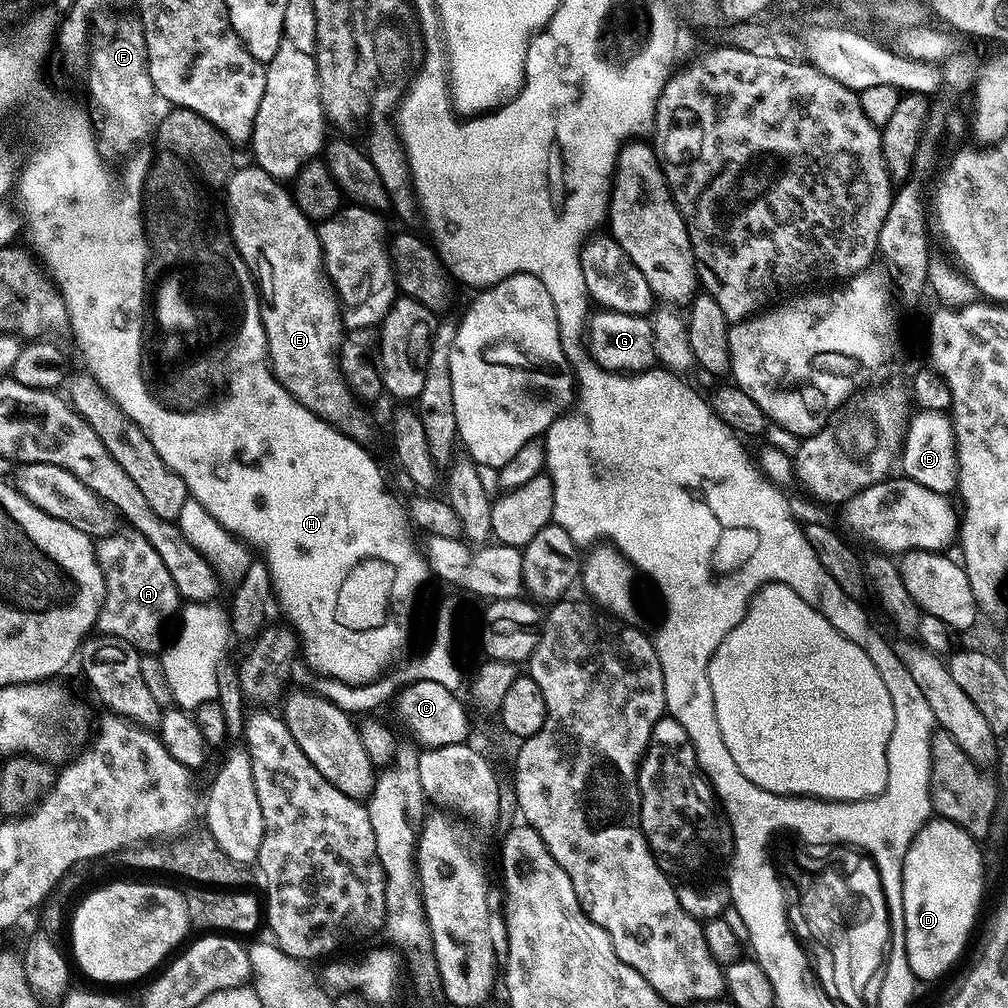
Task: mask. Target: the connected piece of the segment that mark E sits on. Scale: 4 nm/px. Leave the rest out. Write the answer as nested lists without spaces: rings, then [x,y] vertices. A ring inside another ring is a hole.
[[[255,166],[237,167],[228,178],[226,191],[226,211],[232,230],[232,241],[236,244],[240,257],[254,266],[254,275],[258,281],[262,301],[260,317],[268,338],[268,358],[272,372],[279,377],[291,395],[307,405],[314,415],[321,416],[327,424],[339,428],[353,440],[368,442],[375,434],[376,428],[372,425],[371,414],[356,401],[356,396],[352,393],[353,385],[340,369],[338,357],[346,329],[336,289],[324,266],[324,251],[320,245],[319,231],[314,227],[313,221],[308,220],[302,210],[298,210],[291,191],[281,181],[266,174],[266,170]]]

